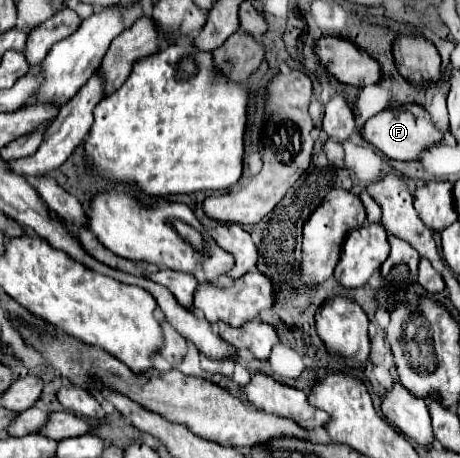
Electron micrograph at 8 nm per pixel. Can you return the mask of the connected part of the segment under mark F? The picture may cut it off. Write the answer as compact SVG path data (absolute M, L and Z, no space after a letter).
M411 105L411 107L401 107L401 109L385 109L373 115L371 119L365 121L361 129L361 137L373 147L377 147L389 159L413 161L421 153L421 147L427 147L429 143L439 143L443 139L443 133L439 133L433 127L433 121L427 109L419 105Z

